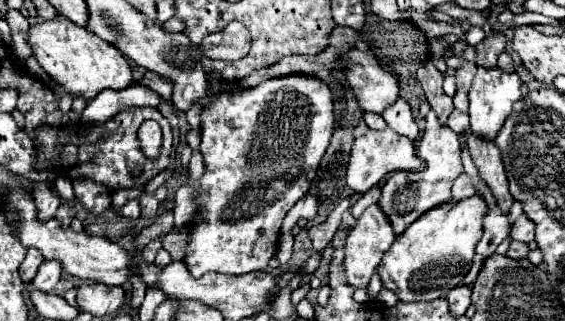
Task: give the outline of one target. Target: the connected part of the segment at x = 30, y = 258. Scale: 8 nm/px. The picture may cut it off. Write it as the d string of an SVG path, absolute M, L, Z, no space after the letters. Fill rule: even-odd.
M28 249L26 259L24 259L22 265L20 265L20 279L22 279L24 283L30 283L30 281L36 277L38 267L40 267L42 261L44 261L44 259L40 259L40 253L38 253L36 249Z

